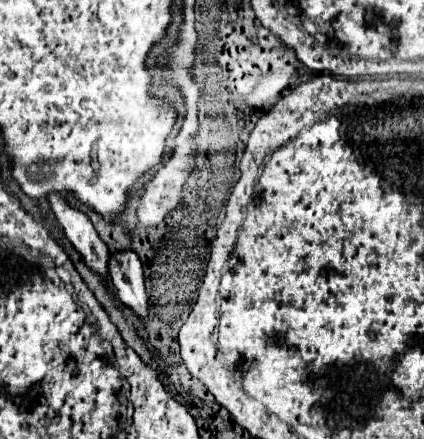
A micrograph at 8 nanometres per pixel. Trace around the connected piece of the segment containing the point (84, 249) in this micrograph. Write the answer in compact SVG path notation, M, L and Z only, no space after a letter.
M51 192L49 194L49 204L51 210L61 224L67 240L73 244L73 248L83 256L85 264L107 278L107 256L109 248L107 244L99 238L97 230L93 228L89 216L73 206L67 204L67 198L61 192Z

